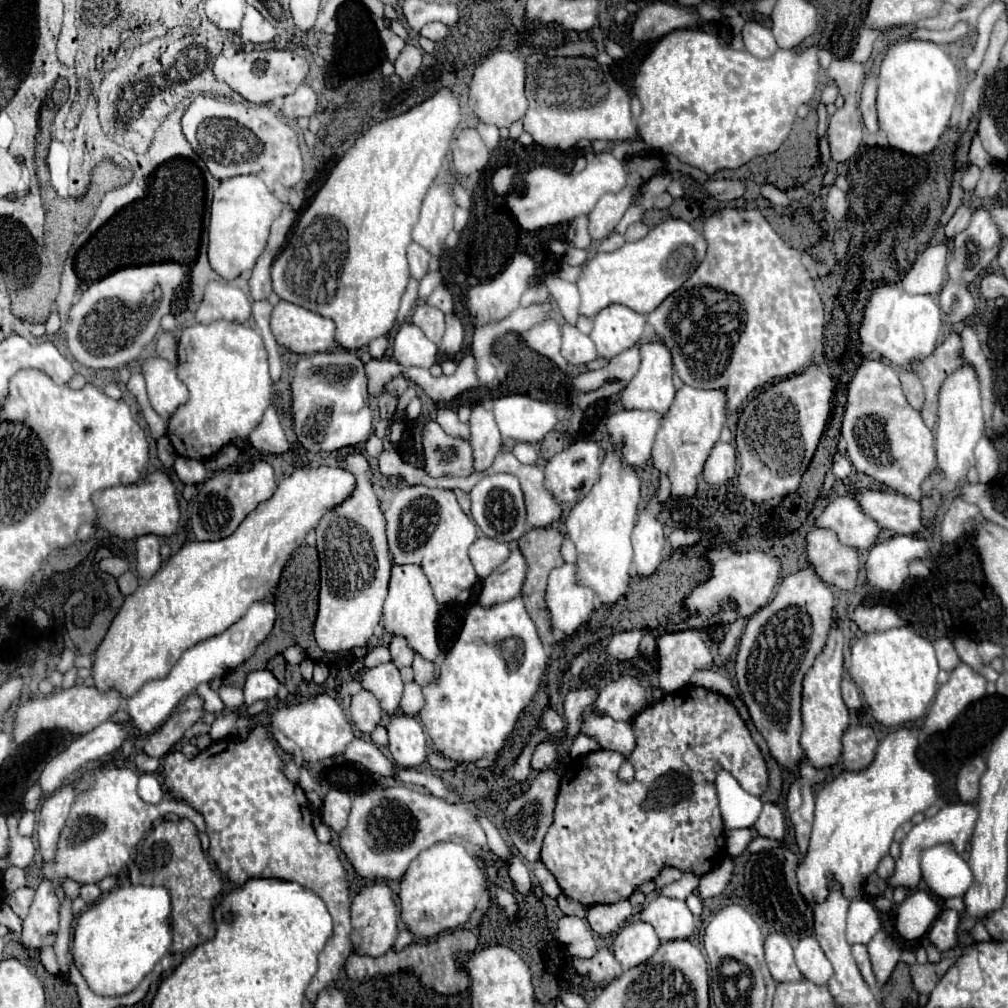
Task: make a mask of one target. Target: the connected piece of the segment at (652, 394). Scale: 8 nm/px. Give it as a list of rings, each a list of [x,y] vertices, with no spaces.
[[[647,341],[641,347],[641,367],[629,385],[621,391],[621,405],[623,409],[643,409],[643,411],[657,411],[665,415],[669,405],[673,403],[675,387],[673,387],[673,359],[669,349],[663,343]]]

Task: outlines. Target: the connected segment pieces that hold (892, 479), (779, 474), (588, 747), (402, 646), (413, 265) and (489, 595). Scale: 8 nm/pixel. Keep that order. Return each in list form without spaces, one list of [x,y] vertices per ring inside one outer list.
[[[873,359],[859,365],[847,395],[841,435],[847,441],[847,453],[857,471],[885,483],[893,491],[911,499],[921,499],[919,483],[935,467],[935,441],[931,429],[915,411],[903,391],[899,373],[887,361]]]
[[[809,365],[799,375],[773,383],[747,403],[737,423],[737,449],[741,455],[741,473],[737,493],[751,503],[763,503],[773,497],[785,497],[797,491],[807,471],[831,409],[833,381],[819,365]]]
[[[577,735],[573,745],[571,745],[571,755],[573,757],[581,757],[581,755],[587,755],[591,751],[597,751],[599,745],[595,743],[595,739],[591,737],[585,737],[585,735]]]
[[[393,637],[393,641],[391,641],[391,645],[389,645],[389,649],[391,649],[391,657],[393,657],[393,663],[401,669],[401,667],[405,667],[405,665],[411,665],[411,661],[413,661],[413,649],[409,649],[409,645],[407,645],[407,641],[405,641],[405,637]]]
[[[411,243],[409,245],[409,251],[407,251],[407,259],[409,259],[409,271],[411,271],[411,277],[421,281],[421,277],[427,273],[427,263],[429,263],[429,251],[417,243]]]
[[[513,549],[509,559],[501,563],[485,581],[483,591],[479,595],[479,605],[497,605],[501,601],[509,601],[519,595],[521,585],[525,581],[527,563],[519,549]]]

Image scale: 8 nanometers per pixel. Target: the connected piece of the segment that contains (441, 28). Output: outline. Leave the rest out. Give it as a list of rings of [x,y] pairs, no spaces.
[[[435,21],[435,23],[427,23],[427,25],[421,29],[421,35],[427,37],[427,39],[431,39],[431,41],[441,41],[441,39],[445,39],[447,31],[449,31],[449,27],[447,27],[445,23]]]

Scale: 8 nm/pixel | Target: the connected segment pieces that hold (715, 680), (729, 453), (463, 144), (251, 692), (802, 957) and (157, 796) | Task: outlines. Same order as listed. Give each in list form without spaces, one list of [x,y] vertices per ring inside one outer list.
[[[699,669],[697,673],[693,673],[691,683],[693,683],[693,685],[699,685],[699,687],[707,687],[707,689],[721,693],[721,695],[726,697],[739,697],[739,694],[735,691],[731,681],[721,672],[716,670]]]
[[[717,441],[705,461],[703,479],[711,485],[727,483],[735,477],[735,449],[729,443]]]
[[[463,129],[453,143],[453,165],[461,175],[473,175],[483,171],[489,161],[489,151],[473,129]]]
[[[267,669],[253,671],[247,675],[245,687],[243,687],[245,703],[253,705],[253,701],[257,701],[257,699],[269,701],[269,699],[277,697],[277,687],[279,687],[279,681],[275,679],[275,675],[271,671],[267,671]]]
[[[805,937],[795,947],[795,961],[803,977],[817,985],[827,985],[829,977],[833,977],[833,967],[819,947],[815,937]]]
[[[143,773],[139,777],[139,797],[149,805],[159,805],[163,799],[163,787],[155,773]]]

